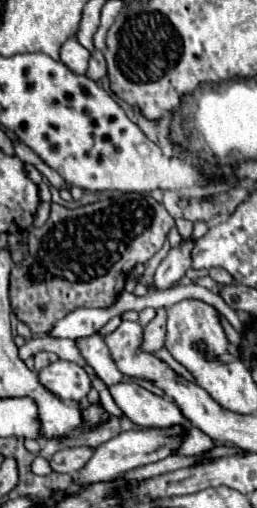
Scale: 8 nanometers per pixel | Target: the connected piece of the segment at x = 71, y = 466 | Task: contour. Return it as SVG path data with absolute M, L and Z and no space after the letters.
M66 447L66 449L60 449L50 459L50 467L56 473L72 473L74 475L90 459L90 453L92 453L90 447Z

